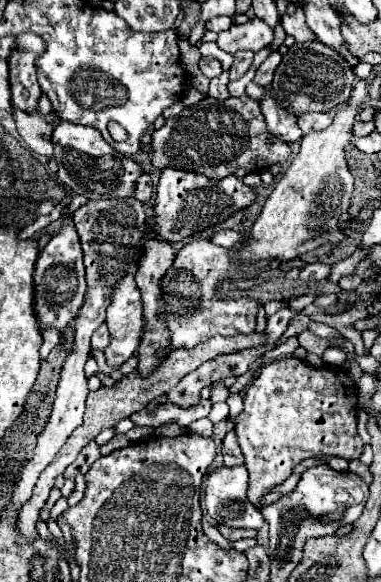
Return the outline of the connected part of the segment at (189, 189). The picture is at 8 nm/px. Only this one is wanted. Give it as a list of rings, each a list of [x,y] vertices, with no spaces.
[[[165,168],[159,178],[157,198],[155,198],[155,216],[145,222],[145,230],[141,234],[141,242],[137,242],[139,254],[143,248],[143,240],[159,238],[163,242],[175,244],[187,236],[199,234],[209,226],[217,226],[227,220],[235,212],[251,206],[255,202],[255,190],[245,186],[237,176],[227,176],[223,180],[209,180],[207,176],[195,172],[183,172]]]

